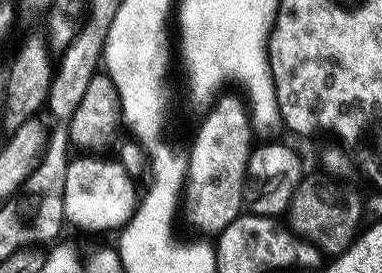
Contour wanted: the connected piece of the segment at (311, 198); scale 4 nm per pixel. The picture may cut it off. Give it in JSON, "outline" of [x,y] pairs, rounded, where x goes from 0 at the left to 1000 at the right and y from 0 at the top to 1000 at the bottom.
{"outline":[[[798,648],[767,707],[762,747],[751,755],[746,777],[749,828],[798,883],[830,897],[830,912],[856,941],[895,934],[908,919],[942,857],[940,813],[953,813],[955,802],[953,733],[945,714],[940,729],[935,703],[916,700],[914,689],[874,670],[887,663],[866,656]]]}

